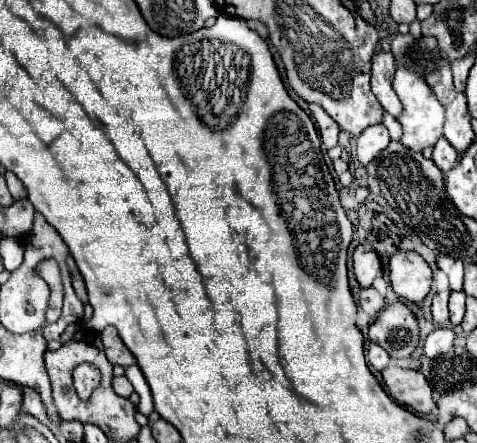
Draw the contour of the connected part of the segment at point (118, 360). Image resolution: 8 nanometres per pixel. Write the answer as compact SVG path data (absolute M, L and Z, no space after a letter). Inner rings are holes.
M106 327L100 335L102 335L106 357L112 365L122 365L122 367L134 365L134 355L126 351L126 345L122 343L122 339L118 339L118 333L114 331L114 327Z

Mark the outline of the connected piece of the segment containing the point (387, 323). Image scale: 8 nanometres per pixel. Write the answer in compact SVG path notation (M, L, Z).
M402 303L388 305L380 311L378 319L368 329L368 337L396 361L408 359L420 341L416 317Z

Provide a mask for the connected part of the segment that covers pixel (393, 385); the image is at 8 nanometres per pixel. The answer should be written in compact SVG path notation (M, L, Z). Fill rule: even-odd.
M386 367L382 371L382 379L388 387L390 397L398 405L412 409L418 415L434 413L436 403L432 399L432 389L420 371L402 369L402 367Z

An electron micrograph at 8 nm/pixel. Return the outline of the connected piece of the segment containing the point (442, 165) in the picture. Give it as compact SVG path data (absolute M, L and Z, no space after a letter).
M440 137L438 143L434 145L434 155L432 161L436 163L436 167L440 171L448 171L450 167L454 167L454 163L458 161L458 153L456 149L450 145L450 141L446 137Z

